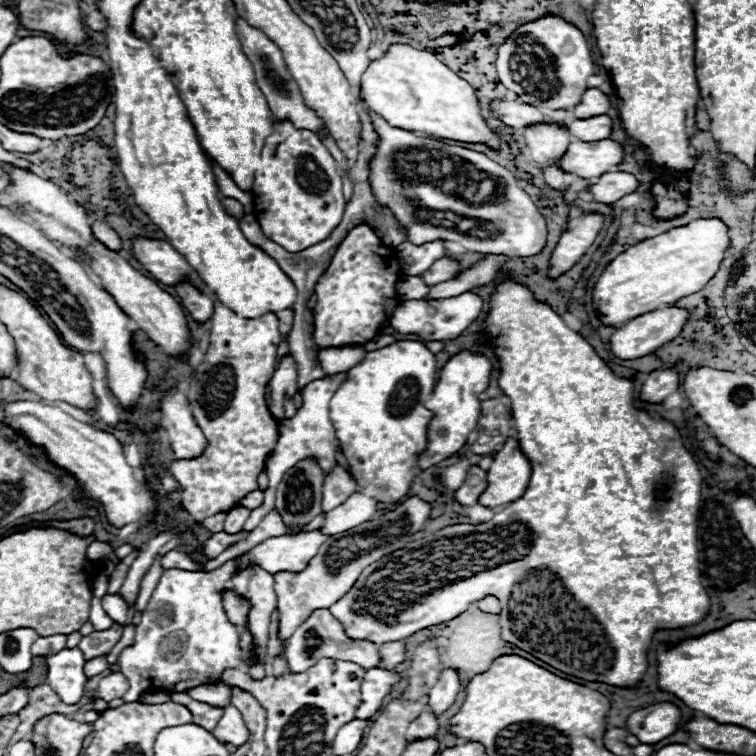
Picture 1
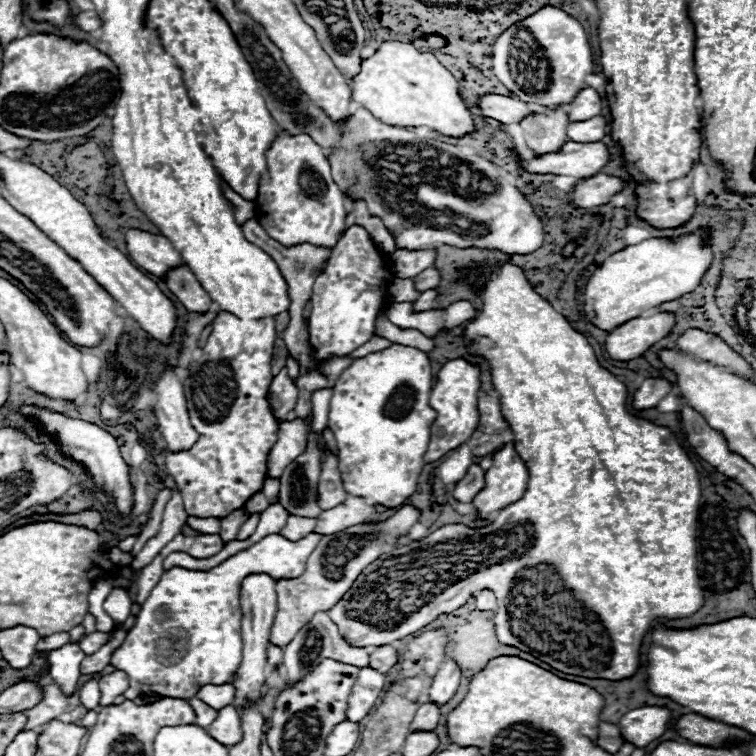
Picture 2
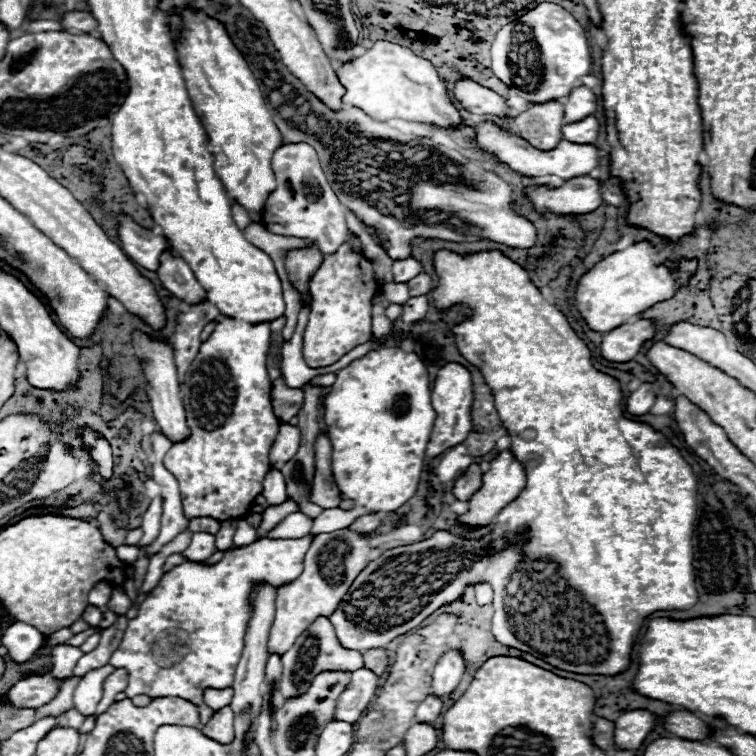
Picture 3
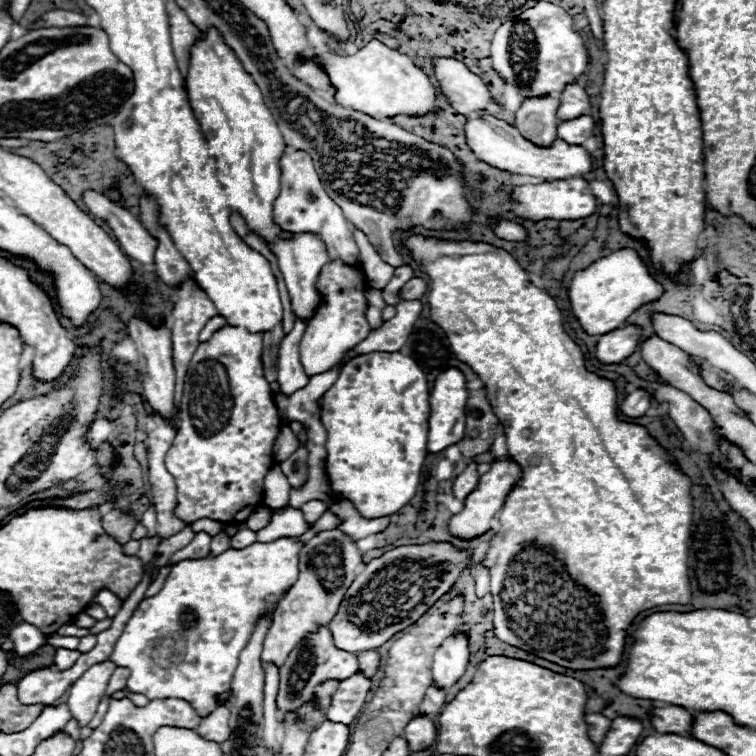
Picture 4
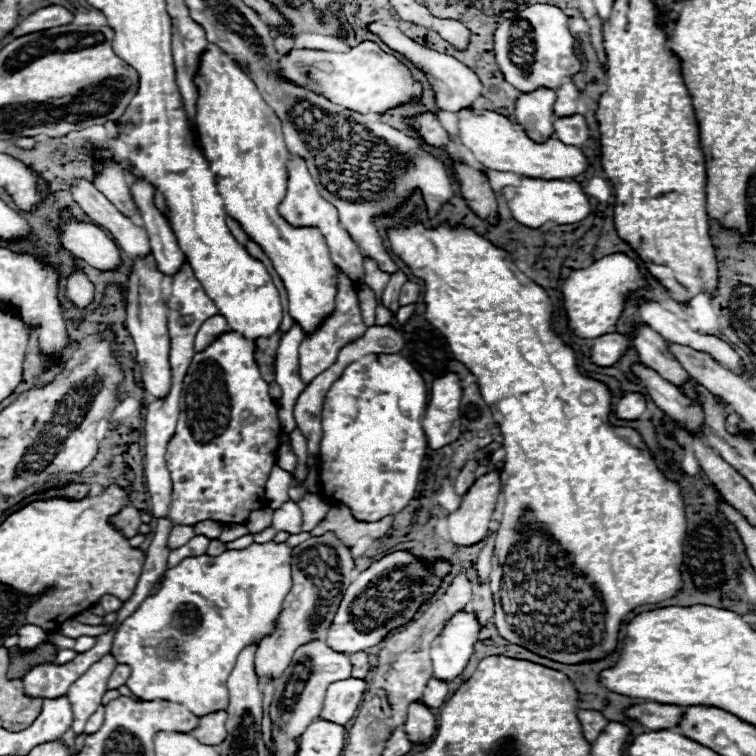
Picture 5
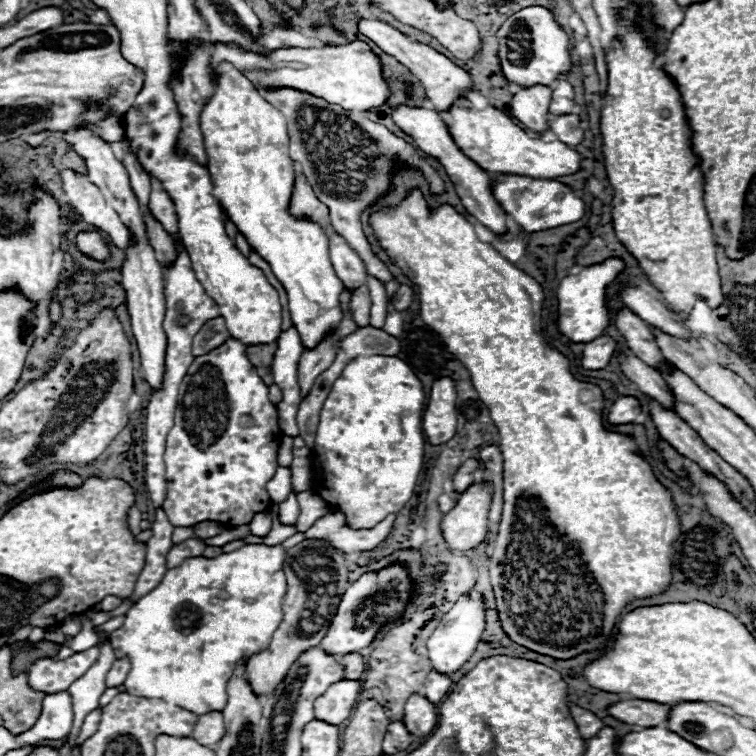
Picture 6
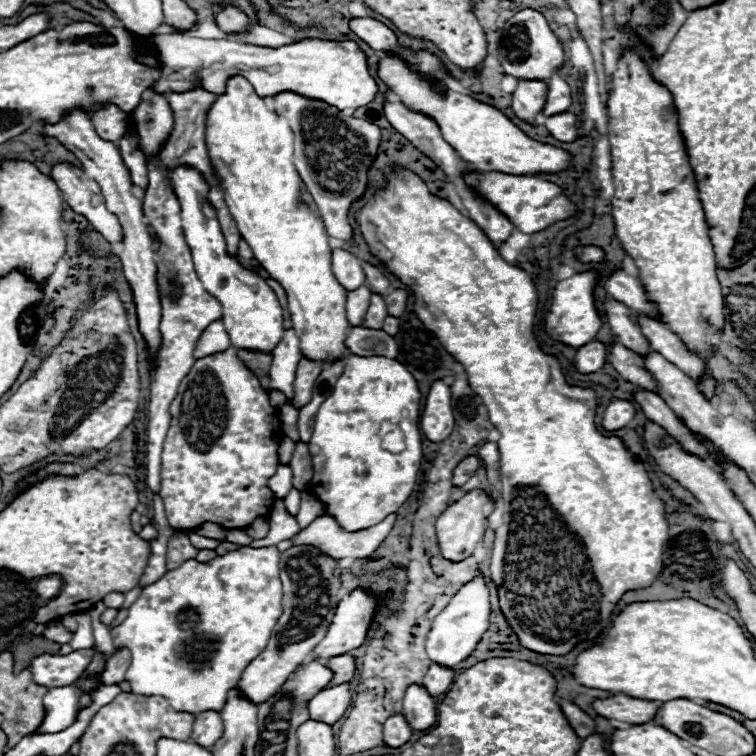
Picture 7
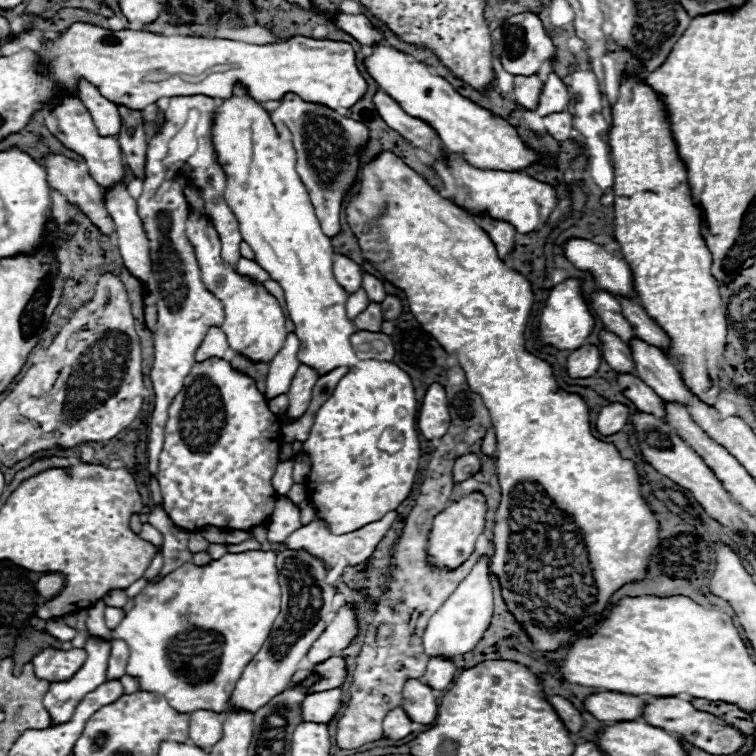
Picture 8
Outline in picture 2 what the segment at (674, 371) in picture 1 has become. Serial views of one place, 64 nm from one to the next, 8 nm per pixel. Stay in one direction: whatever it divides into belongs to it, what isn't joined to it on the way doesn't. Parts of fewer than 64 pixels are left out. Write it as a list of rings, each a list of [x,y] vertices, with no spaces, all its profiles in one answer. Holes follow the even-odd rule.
[[[658,376],[658,378],[646,378],[642,382],[642,386],[634,394],[634,408],[636,410],[652,408],[664,396],[668,396],[670,390],[672,390],[672,382],[668,382],[666,378],[662,378],[662,376]]]

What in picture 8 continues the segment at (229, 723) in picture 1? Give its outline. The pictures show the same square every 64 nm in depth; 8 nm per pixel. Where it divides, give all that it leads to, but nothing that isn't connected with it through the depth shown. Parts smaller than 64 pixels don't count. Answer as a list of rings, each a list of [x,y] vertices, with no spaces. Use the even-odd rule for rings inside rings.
[[[196,710],[190,714],[190,742],[200,748],[212,748],[222,736],[220,714],[210,710]]]

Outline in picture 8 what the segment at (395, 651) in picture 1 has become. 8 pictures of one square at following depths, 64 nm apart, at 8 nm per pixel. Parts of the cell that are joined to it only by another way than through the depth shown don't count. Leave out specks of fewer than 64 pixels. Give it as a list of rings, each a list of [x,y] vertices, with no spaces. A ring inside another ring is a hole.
[[[340,656],[328,658],[324,662],[320,662],[318,666],[314,666],[314,670],[318,674],[322,674],[322,680],[318,684],[314,684],[314,688],[310,692],[318,692],[318,690],[330,690],[330,688],[338,688],[346,676],[348,676],[348,668],[346,668],[346,660]]]

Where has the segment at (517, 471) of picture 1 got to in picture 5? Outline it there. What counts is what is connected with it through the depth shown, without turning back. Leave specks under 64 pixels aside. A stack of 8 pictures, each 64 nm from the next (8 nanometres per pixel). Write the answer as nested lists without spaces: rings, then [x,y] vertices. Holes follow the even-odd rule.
[[[492,470],[474,482],[468,494],[462,496],[462,504],[452,512],[448,520],[450,540],[458,546],[470,546],[480,542],[488,534],[492,510],[502,494],[502,474]]]

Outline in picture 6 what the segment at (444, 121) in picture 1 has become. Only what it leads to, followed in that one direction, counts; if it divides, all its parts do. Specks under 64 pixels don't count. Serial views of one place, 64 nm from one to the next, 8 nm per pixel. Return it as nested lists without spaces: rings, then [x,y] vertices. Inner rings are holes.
[[[352,42],[348,46],[330,48],[278,48],[266,56],[244,54],[238,46],[216,44],[210,66],[216,68],[222,60],[232,62],[256,88],[296,88],[324,98],[330,104],[340,104],[346,110],[366,112],[384,106],[392,96],[390,80],[384,76],[380,58],[366,42]]]

